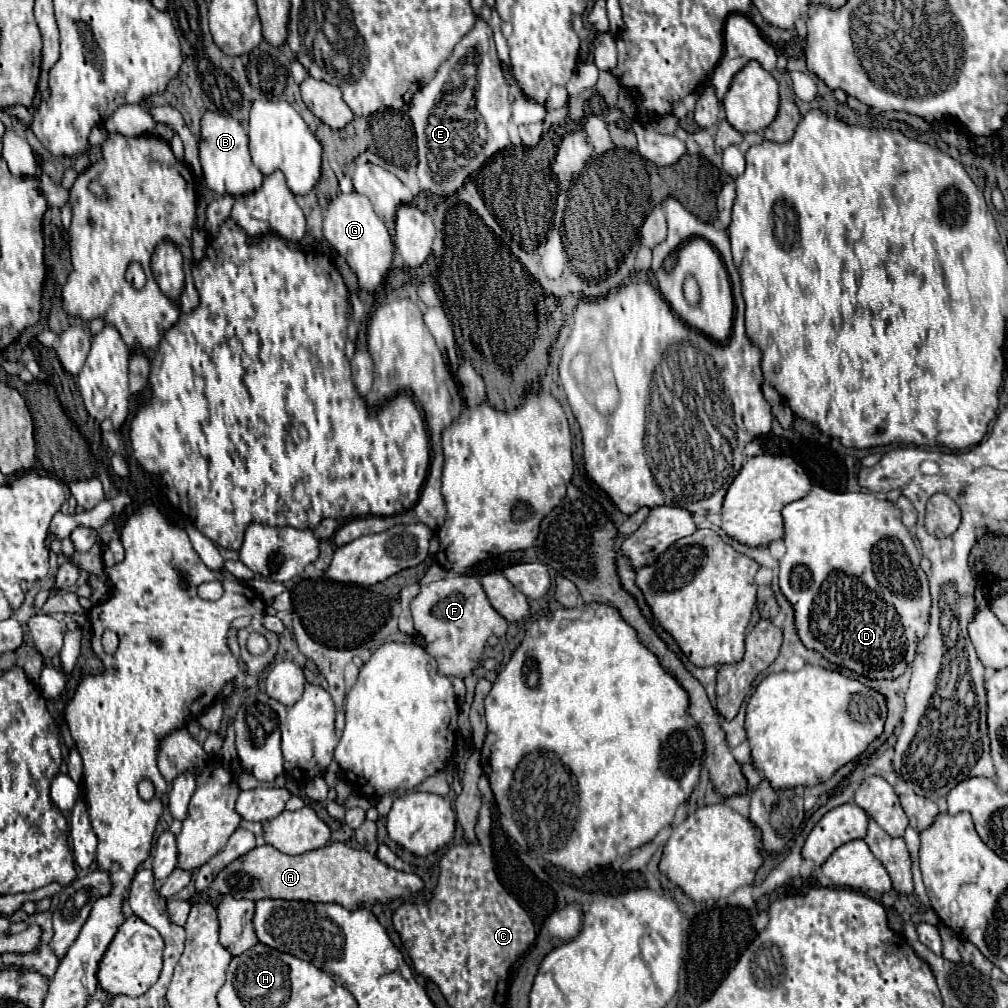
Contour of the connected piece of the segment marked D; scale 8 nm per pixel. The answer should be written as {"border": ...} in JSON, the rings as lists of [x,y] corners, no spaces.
{"border":[[[815,486],[805,498],[791,502],[783,508],[783,520],[785,520],[785,556],[781,560],[781,572],[779,572],[779,588],[783,596],[789,600],[795,612],[795,630],[801,644],[809,650],[819,652],[825,656],[831,664],[837,664],[841,668],[853,670],[855,674],[869,678],[869,680],[895,680],[899,678],[907,666],[913,664],[917,656],[917,646],[925,638],[929,628],[929,608],[931,608],[931,594],[929,594],[929,582],[925,572],[919,568],[919,552],[917,546],[907,532],[907,528],[901,522],[901,512],[895,508],[895,504],[887,500],[877,500],[873,494],[865,492],[829,492],[825,488]]]}

